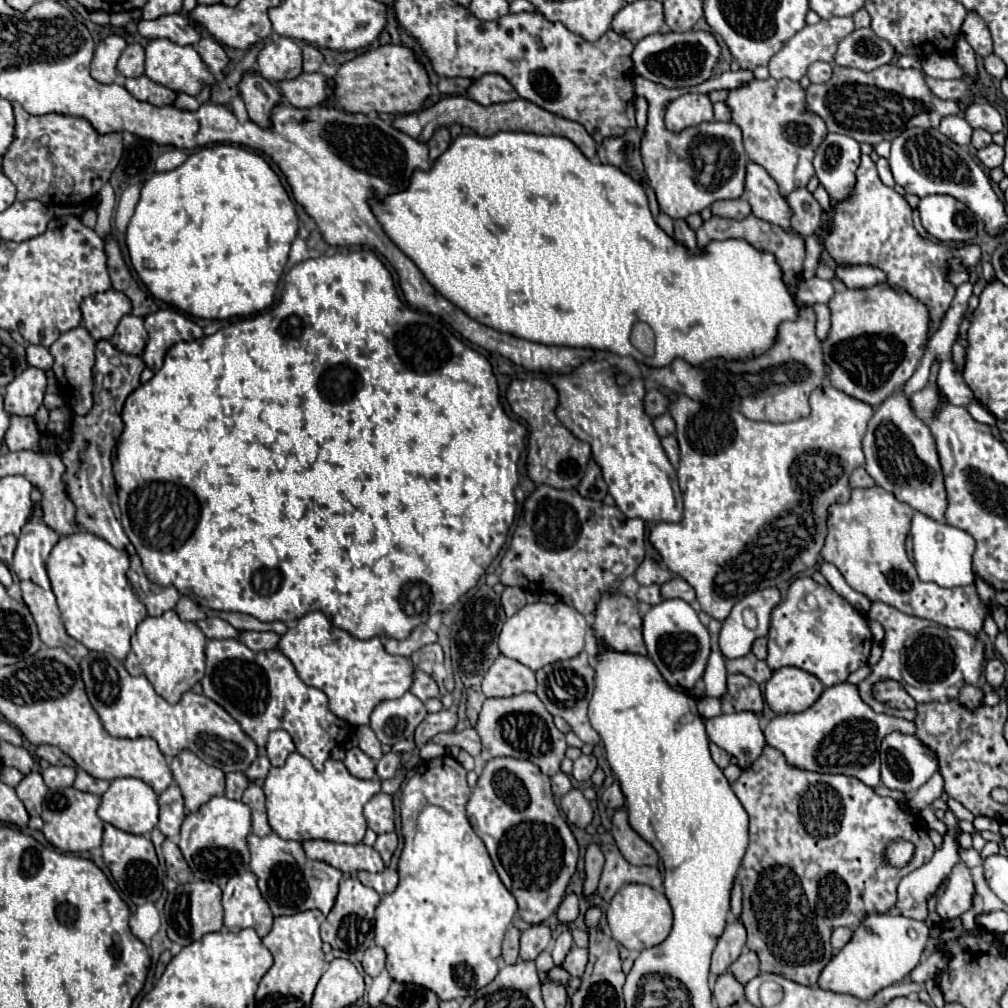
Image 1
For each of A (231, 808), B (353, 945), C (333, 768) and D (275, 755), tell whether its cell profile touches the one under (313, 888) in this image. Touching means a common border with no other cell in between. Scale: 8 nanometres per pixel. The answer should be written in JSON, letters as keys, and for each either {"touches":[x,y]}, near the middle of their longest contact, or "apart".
{"A":{"touches":[249,851]},"B":{"touches":[336,895]},"C":{"touches":[285,838]},"D":"apart"}

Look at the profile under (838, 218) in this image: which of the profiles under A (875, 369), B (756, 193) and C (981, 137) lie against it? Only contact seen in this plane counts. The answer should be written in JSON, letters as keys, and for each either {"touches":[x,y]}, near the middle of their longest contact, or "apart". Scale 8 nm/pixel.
{"A":{"touches":[916,300]},"B":"apart","C":"apart"}

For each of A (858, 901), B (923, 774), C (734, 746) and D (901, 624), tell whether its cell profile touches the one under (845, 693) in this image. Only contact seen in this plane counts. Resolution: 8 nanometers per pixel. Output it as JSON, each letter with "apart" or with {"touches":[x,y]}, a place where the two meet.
{"A":{"touches":[817,772]},"B":{"touches":[879,747]},"C":{"touches":[764,737]},"D":{"touches":[879,712]}}

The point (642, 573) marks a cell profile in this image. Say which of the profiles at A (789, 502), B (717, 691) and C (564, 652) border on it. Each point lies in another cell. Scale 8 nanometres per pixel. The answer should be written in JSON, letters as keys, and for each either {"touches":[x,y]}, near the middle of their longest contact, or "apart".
{"A":{"touches":[668,569]},"B":"apart","C":"apart"}

